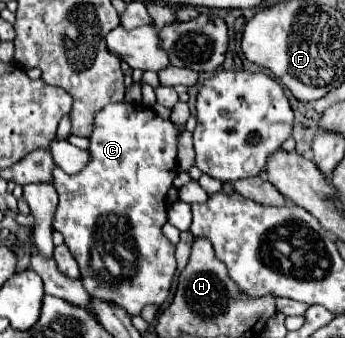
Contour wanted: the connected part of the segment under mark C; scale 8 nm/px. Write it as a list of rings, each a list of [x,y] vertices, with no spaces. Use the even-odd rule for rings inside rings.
[[[110,104],[94,118],[94,130],[88,136],[88,164],[78,174],[66,174],[60,166],[52,170],[52,184],[60,198],[54,216],[54,230],[62,232],[66,246],[74,254],[88,294],[108,302],[118,302],[132,316],[140,314],[148,304],[162,306],[176,274],[176,246],[162,234],[162,226],[168,222],[166,194],[178,174],[176,134],[178,128],[170,120],[162,120],[144,104]]]

